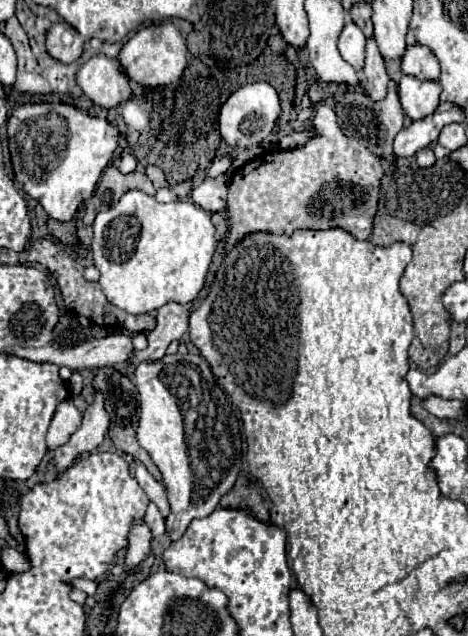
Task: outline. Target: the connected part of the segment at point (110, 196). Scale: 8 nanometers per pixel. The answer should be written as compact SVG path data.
M109 166L103 174L103 178L97 184L95 194L91 196L91 200L85 204L85 224L93 224L95 216L99 210L107 210L111 206L115 206L119 202L119 198L127 192L127 190L143 190L149 196L155 196L155 188L151 184L151 180L147 178L145 172L131 172L131 174L121 174L115 166Z

